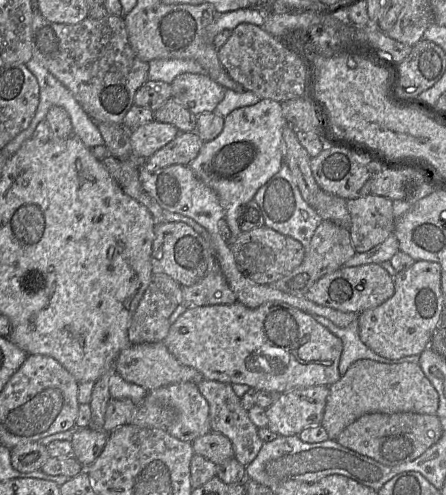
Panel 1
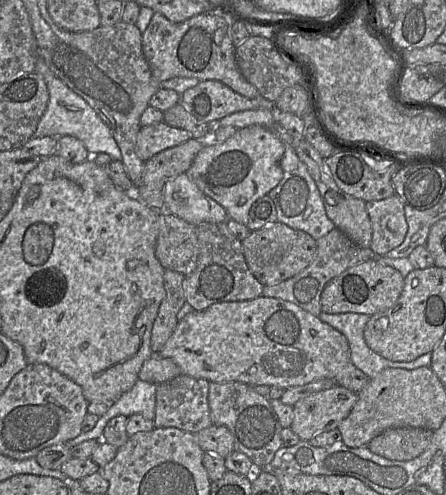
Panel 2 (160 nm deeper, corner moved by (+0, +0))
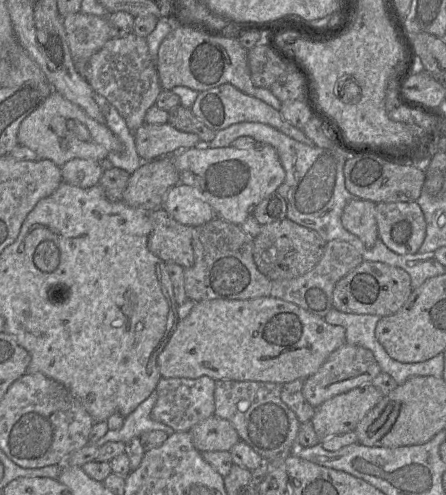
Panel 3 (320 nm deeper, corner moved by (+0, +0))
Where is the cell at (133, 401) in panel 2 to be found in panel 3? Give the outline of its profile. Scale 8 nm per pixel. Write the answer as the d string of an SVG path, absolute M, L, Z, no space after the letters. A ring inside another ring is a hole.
M154 390L132 413L125 417L121 429L108 430L94 445L99 448L110 441L126 443L134 437L139 437L143 432L150 430L162 430L168 436L173 434L175 431L171 427L151 418L151 411L156 400L157 393Z

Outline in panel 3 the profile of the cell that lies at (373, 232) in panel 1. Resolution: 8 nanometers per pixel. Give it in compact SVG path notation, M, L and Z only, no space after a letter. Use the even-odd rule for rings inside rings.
M415 201L376 203L375 215L379 238L391 251L400 255L419 252L427 224Z

